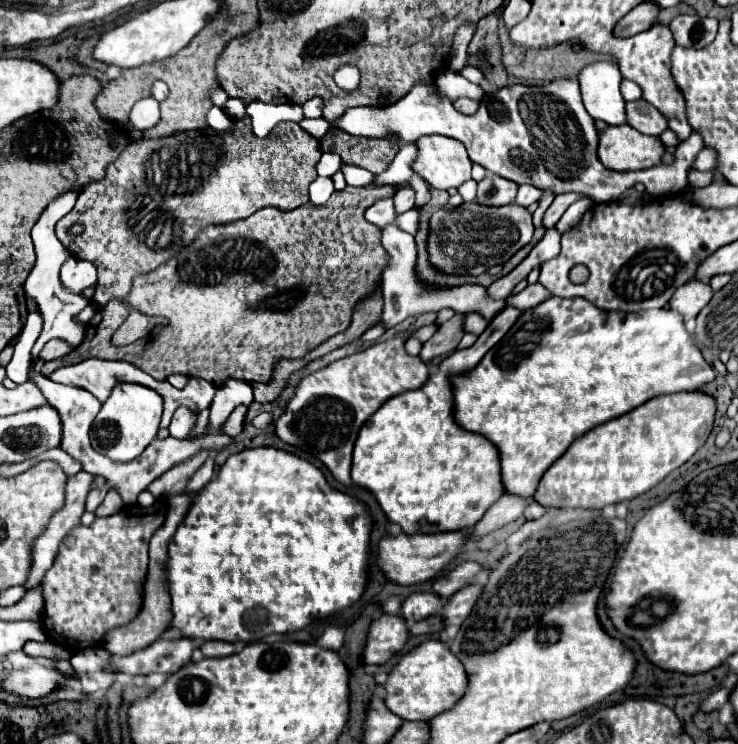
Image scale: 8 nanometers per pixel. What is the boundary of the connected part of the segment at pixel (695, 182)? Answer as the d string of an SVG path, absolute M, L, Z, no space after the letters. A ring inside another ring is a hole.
M689 169L687 179L689 179L689 185L693 185L693 187L705 187L713 181L711 173L703 173L703 171L697 171L697 169Z

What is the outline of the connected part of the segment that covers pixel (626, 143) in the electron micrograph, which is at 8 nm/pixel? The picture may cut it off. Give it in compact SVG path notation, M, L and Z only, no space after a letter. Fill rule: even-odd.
M631 125L609 127L599 135L599 159L615 171L649 169L661 163L665 145L659 137L643 135Z

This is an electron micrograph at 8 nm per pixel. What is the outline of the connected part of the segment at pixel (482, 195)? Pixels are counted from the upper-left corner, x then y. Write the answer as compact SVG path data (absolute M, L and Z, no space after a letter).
M487 173L487 177L483 181L479 181L477 203L479 205L491 205L491 207L509 205L515 201L517 187L519 185L511 183L509 179L503 179L495 173Z

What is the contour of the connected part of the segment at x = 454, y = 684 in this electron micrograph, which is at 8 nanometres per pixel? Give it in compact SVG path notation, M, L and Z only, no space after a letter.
M431 639L409 651L391 669L383 687L387 691L385 703L395 715L407 721L431 721L439 713L451 709L463 697L467 689L467 671L445 643Z

